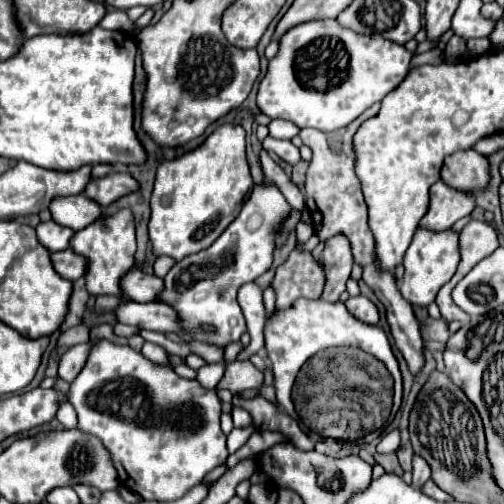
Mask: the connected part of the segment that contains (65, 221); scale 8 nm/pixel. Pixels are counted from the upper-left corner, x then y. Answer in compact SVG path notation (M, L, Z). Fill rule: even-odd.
M85 195L75 197L55 197L51 201L51 217L57 225L69 227L73 231L79 231L95 221L95 217L101 215L101 209L97 203L87 199Z

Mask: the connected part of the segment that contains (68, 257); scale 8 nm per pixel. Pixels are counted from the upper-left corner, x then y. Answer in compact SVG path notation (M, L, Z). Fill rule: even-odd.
M65 249L63 253L51 253L51 263L55 271L67 281L77 281L79 277L83 277L87 267L87 261L73 253L71 249Z

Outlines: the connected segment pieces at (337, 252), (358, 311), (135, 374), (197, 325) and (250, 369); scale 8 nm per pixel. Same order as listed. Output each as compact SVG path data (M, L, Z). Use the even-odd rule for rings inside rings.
M343 235L331 237L329 241L319 243L311 251L311 255L315 257L315 261L319 261L319 265L323 265L323 269L327 273L327 281L325 281L321 299L339 301L339 295L345 291L345 283L347 283L347 279L351 275L351 267L353 267L349 241Z
M363 295L349 297L349 299L345 301L345 305L347 305L349 313L351 313L355 319L359 319L359 321L363 321L363 323L367 323L367 325L377 325L377 321L379 321L377 307L375 307L367 297L363 297Z
M89 339L91 351L83 371L71 383L69 403L75 407L81 433L95 435L109 451L119 473L119 483L145 501L175 501L181 499L193 485L227 461L225 435L219 427L221 399L215 389L205 389L197 381L179 377L169 365L155 365L129 345L119 345L109 339Z
M269 181L255 183L253 197L247 199L239 217L223 231L223 237L219 237L219 241L215 241L215 245L211 245L211 249L189 255L169 269L169 273L163 279L163 293L159 293L159 297L155 301L167 303L177 311L177 319L181 325L181 331L177 335L183 341L203 341L203 343L209 343L215 347L227 347L229 343L239 341L243 333L247 333L245 317L237 303L237 291L241 285L255 281L259 275L263 275L265 271L271 269L273 251L275 251L275 235L281 233L281 227L287 221L291 211L293 211L293 207L287 203L287 199L283 197L283 193L279 191L279 187L275 183L269 183Z
M247 359L229 363L223 379L215 389L229 389L231 393L239 393L243 389L258 389L265 396L270 392L271 386L264 385L264 374L255 369L255 365Z

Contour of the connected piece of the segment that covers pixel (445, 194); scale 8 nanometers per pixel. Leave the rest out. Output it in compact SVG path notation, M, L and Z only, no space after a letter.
M437 181L431 187L431 205L421 219L421 227L433 231L445 231L461 217L469 215L475 209L475 193L459 193L443 181Z

